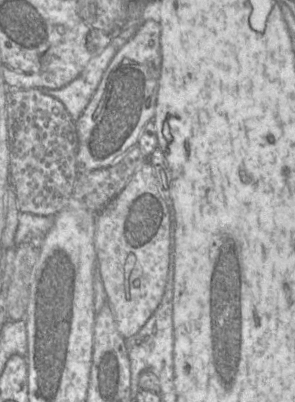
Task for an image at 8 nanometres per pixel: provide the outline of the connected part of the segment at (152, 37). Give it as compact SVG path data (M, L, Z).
M145 21L105 70L89 104L75 122L77 176L111 166L138 145L145 125L155 116L162 64L160 36L160 23Z

